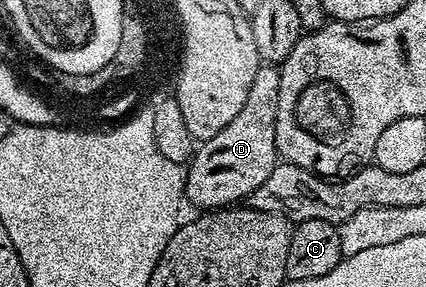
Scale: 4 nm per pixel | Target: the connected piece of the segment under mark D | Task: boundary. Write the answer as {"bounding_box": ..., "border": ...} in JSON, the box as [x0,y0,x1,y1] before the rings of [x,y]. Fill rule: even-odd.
{"bounding_box":[184,65,280,209],"border":[[[262,65],[254,77],[254,85],[250,85],[250,94],[246,97],[246,105],[238,112],[238,117],[222,129],[213,139],[205,139],[199,144],[186,167],[184,193],[187,202],[193,203],[196,209],[223,209],[229,205],[239,204],[247,200],[270,177],[270,173],[278,162],[276,149],[276,110],[278,109],[278,89],[280,88],[280,68],[276,65]]]}

